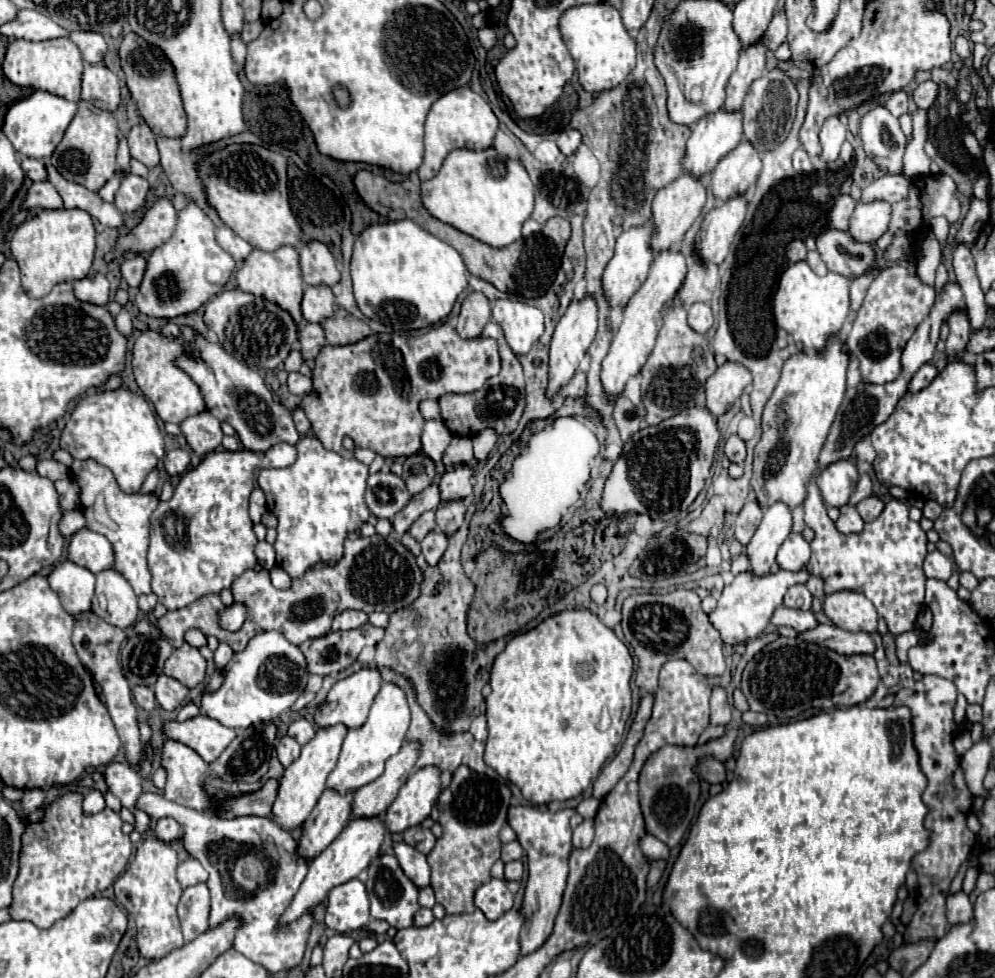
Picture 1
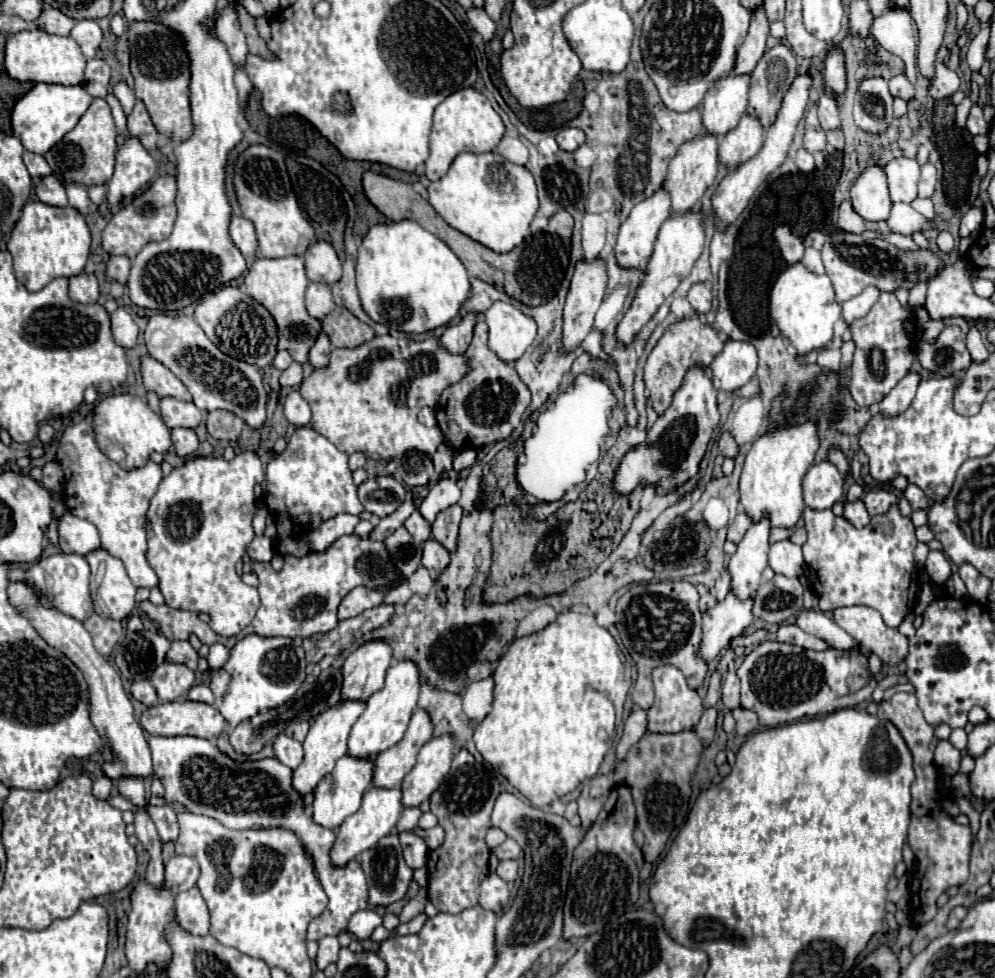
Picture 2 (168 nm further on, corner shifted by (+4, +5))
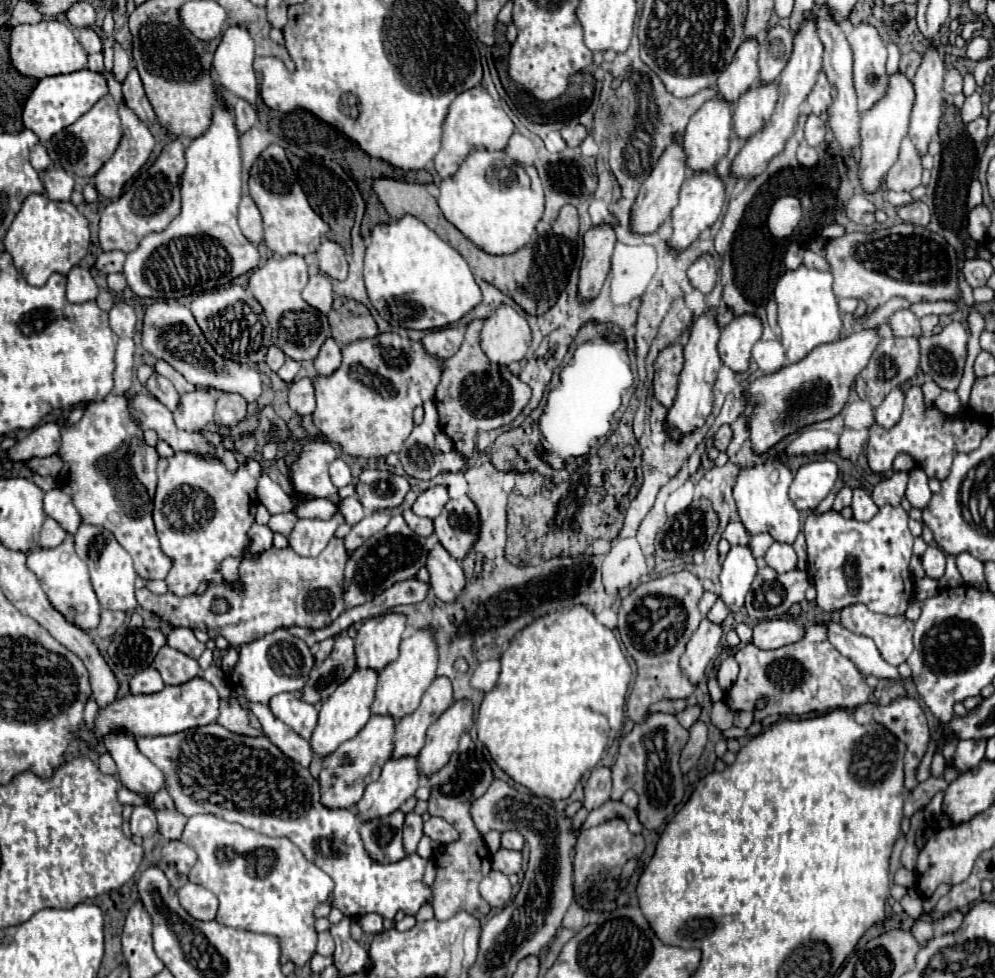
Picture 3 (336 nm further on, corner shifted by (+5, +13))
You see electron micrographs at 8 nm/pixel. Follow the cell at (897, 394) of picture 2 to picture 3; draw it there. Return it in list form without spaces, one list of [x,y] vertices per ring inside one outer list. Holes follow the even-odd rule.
[[[893,388],[893,392],[889,392],[887,398],[875,408],[875,420],[883,428],[895,426],[899,422],[899,418],[901,418],[903,402],[905,402],[905,392],[901,388]]]

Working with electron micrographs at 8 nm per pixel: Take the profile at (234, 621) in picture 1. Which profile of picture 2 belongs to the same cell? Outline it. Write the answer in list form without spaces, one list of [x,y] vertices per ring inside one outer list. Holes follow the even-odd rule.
[[[242,452],[234,460],[198,456],[186,460],[182,466],[172,468],[168,476],[162,478],[158,492],[154,494],[148,510],[150,536],[148,536],[148,562],[160,578],[160,590],[166,604],[180,610],[208,612],[210,628],[220,636],[240,634],[256,616],[260,606],[258,590],[244,584],[236,572],[236,564],[246,554],[246,544],[254,538],[252,518],[256,512],[254,486],[264,480],[264,470],[254,452]]]

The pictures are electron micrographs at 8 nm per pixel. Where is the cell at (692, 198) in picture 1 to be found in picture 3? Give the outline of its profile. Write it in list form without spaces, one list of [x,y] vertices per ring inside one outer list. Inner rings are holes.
[[[715,98],[705,102],[689,120],[685,134],[683,134],[683,142],[681,146],[685,148],[685,162],[687,162],[687,170],[689,172],[709,172],[715,168],[715,164],[727,154],[729,148],[729,138],[731,138],[731,116],[733,116],[733,108],[729,102]]]

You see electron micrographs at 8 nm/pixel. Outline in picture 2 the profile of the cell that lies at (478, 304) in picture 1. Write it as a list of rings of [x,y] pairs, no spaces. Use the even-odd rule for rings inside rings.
[[[468,314],[462,318],[460,324],[448,326],[440,336],[440,346],[450,354],[464,354],[472,340],[472,330],[476,324],[476,314]]]

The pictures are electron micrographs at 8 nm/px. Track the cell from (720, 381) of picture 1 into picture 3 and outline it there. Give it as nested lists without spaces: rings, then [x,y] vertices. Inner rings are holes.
[[[751,314],[733,318],[721,330],[721,338],[717,344],[721,362],[733,372],[745,372],[749,368],[751,348],[761,338],[761,332],[763,332],[761,320]]]

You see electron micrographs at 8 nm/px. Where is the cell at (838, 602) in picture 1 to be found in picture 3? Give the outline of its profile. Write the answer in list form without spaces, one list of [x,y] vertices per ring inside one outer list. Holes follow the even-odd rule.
[[[851,604],[841,610],[841,624],[855,634],[869,636],[893,666],[905,662],[913,652],[913,622],[905,616],[883,616],[871,612],[865,604]]]

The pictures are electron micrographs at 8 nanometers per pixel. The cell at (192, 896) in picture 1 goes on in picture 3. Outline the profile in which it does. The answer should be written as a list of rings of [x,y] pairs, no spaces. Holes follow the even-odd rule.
[[[187,882],[185,886],[179,888],[179,902],[181,906],[195,918],[195,920],[203,920],[209,922],[215,918],[217,914],[217,896],[213,896],[213,892],[201,888],[199,884]]]

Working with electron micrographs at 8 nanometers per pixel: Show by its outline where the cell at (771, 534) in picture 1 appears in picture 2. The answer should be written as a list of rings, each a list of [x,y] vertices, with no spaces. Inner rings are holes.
[[[766,518],[754,522],[730,558],[730,592],[738,600],[748,600],[762,584],[762,570],[768,566],[768,534],[770,522]]]

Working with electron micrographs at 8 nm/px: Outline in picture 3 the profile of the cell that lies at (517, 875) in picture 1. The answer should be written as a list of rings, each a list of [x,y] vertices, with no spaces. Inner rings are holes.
[[[501,848],[491,856],[491,864],[493,864],[493,870],[499,870],[507,876],[517,874],[521,870],[521,852]]]

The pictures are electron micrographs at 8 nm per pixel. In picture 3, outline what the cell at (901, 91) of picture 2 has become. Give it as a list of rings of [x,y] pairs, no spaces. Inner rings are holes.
[[[909,52],[905,56],[901,56],[901,62],[899,62],[899,72],[905,72],[905,76],[909,76],[909,80],[915,78],[915,72],[921,64],[921,54],[917,52]]]

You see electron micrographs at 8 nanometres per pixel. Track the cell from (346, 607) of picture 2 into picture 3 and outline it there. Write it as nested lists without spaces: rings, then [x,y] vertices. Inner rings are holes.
[[[393,514],[389,524],[381,532],[377,532],[377,536],[365,540],[365,544],[351,554],[345,566],[345,588],[343,588],[345,608],[355,608],[359,604],[365,604],[373,600],[373,596],[391,588],[393,584],[413,578],[419,572],[419,568],[425,566],[425,558],[427,558],[425,538],[417,536],[405,524],[401,514]]]

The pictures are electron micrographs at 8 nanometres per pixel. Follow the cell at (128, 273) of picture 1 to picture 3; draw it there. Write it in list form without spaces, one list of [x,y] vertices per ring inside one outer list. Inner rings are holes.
[[[111,250],[111,252],[101,252],[97,262],[95,262],[95,268],[105,272],[105,274],[111,274],[111,272],[123,272],[123,264],[125,264],[125,252],[121,250]]]

